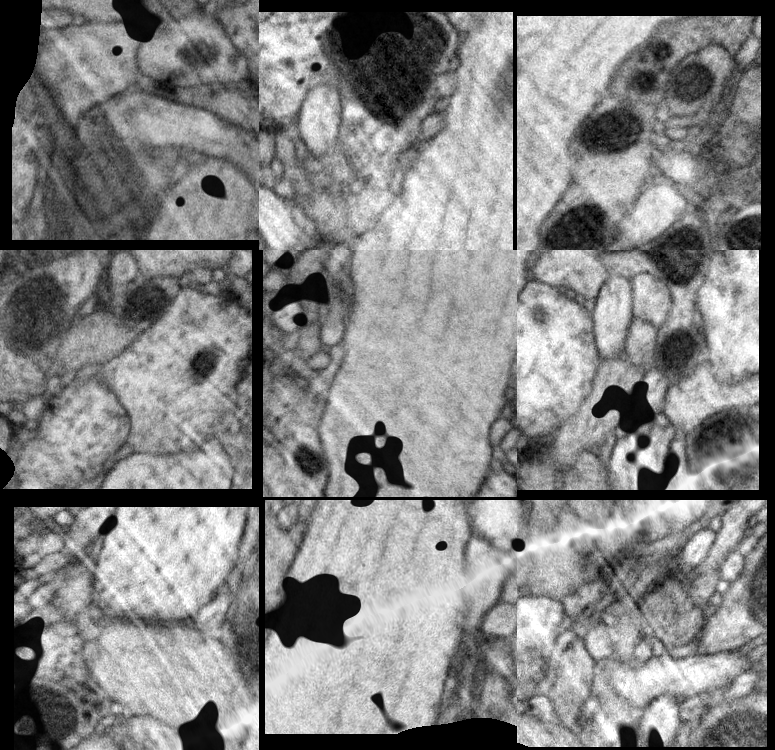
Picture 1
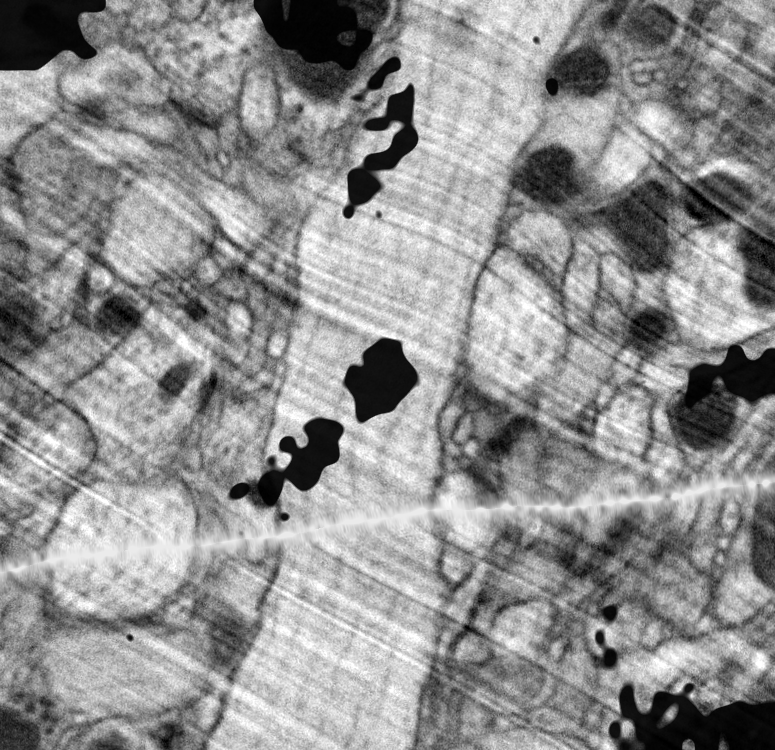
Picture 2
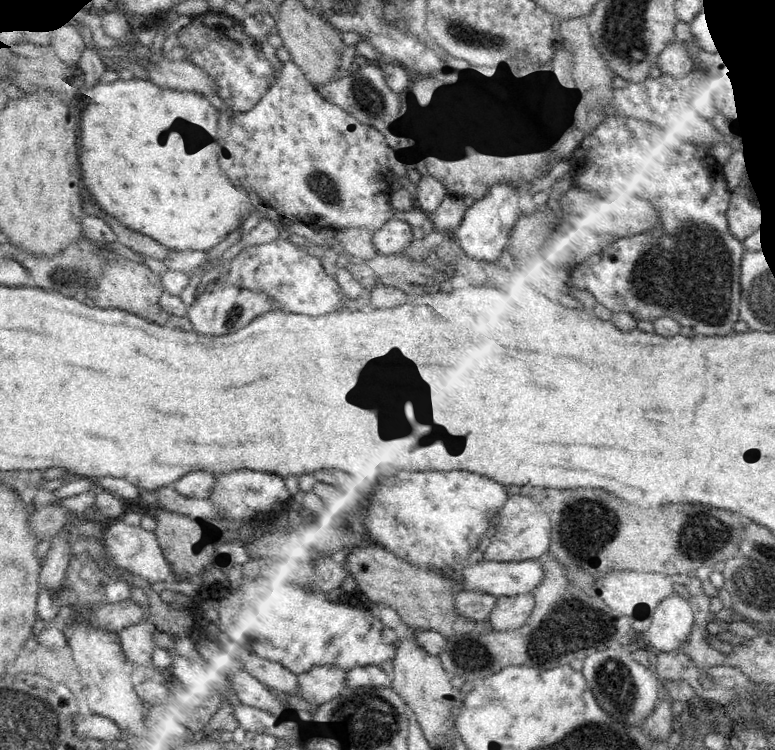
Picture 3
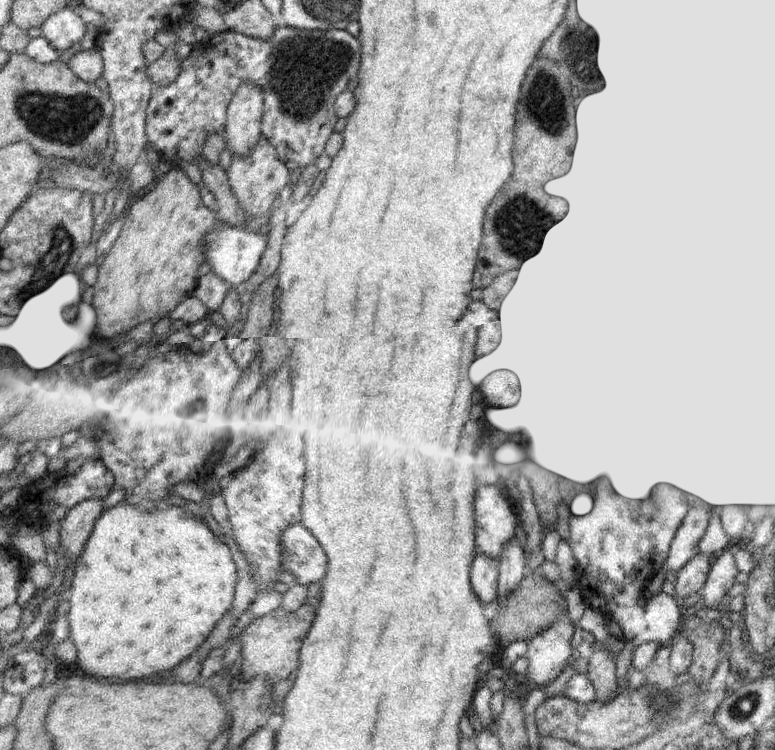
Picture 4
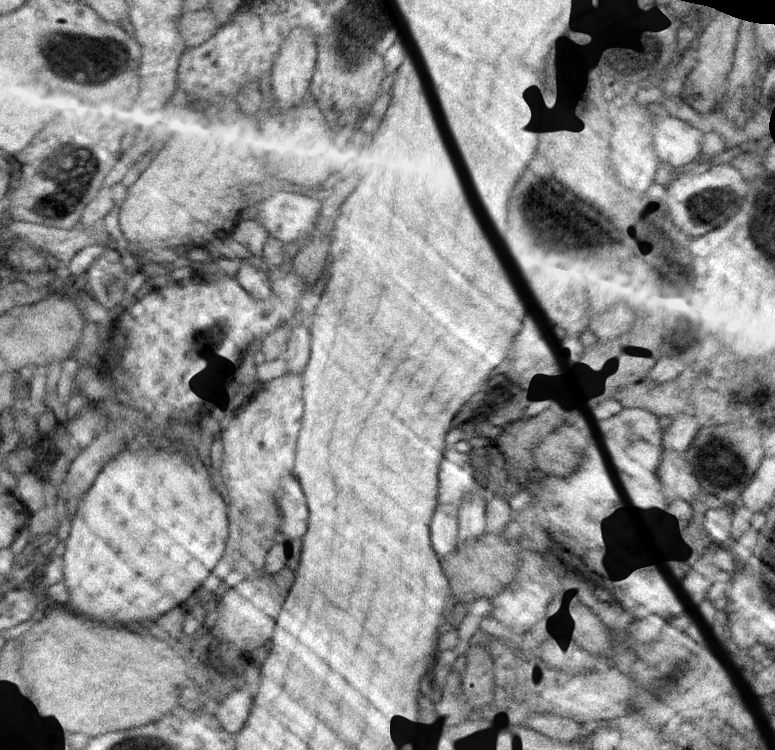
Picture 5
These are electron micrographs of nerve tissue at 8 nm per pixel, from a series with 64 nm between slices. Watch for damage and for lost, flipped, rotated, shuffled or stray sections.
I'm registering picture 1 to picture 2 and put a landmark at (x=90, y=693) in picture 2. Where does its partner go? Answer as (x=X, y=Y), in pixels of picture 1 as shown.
(x=127, y=686)

